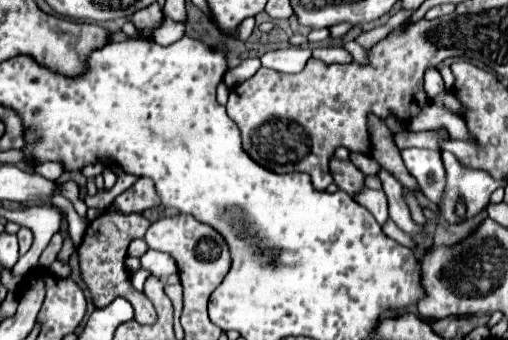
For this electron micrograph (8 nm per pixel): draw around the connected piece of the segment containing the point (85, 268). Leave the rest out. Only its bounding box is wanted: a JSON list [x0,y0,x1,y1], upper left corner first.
[78,214,156,324]

